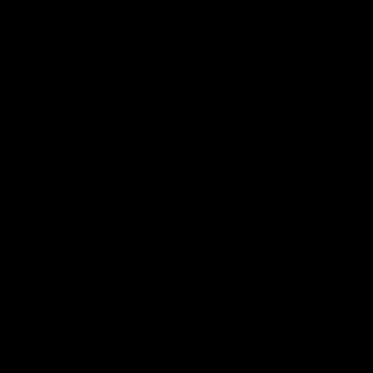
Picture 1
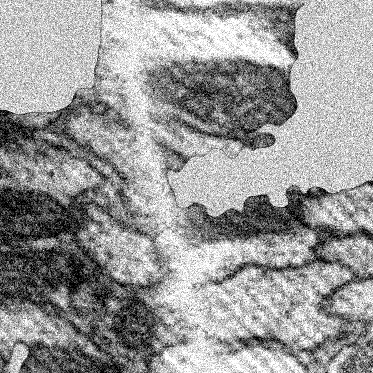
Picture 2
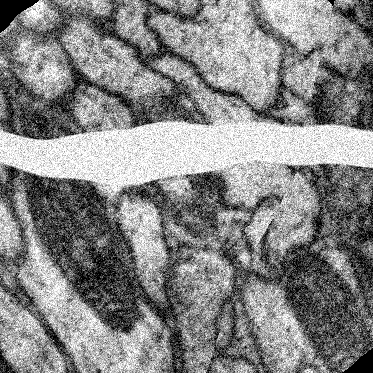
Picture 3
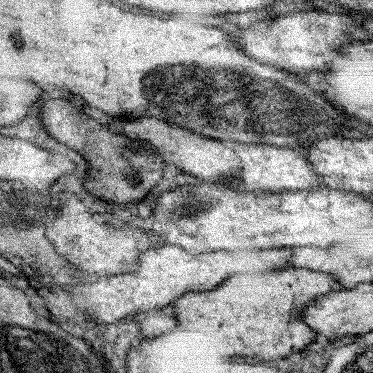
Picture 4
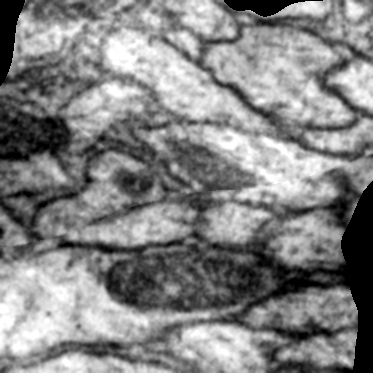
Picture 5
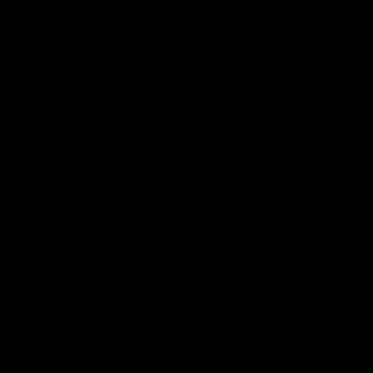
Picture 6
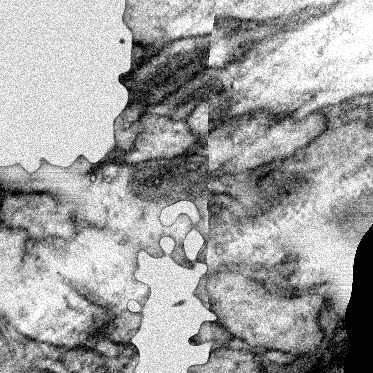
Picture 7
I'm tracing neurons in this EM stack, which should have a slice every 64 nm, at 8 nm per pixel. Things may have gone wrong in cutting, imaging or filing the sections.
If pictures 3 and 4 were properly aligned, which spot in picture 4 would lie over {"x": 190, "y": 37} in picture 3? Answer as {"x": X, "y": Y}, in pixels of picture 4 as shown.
{"x": 297, "y": 294}

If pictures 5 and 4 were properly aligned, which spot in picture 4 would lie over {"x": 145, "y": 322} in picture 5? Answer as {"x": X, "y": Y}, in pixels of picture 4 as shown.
{"x": 188, "y": 50}

